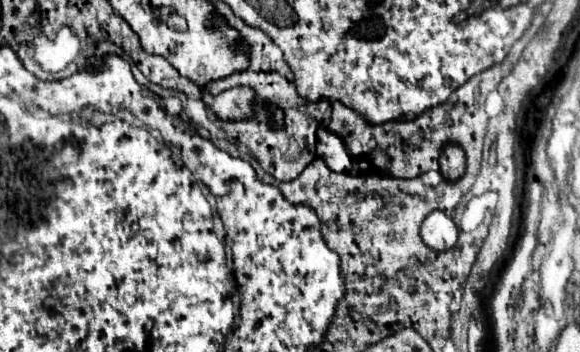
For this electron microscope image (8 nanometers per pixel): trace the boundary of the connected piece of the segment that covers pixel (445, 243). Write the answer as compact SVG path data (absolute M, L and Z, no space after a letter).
M433 211L421 225L421 239L429 249L439 253L443 249L453 249L457 243L457 225L449 215Z

